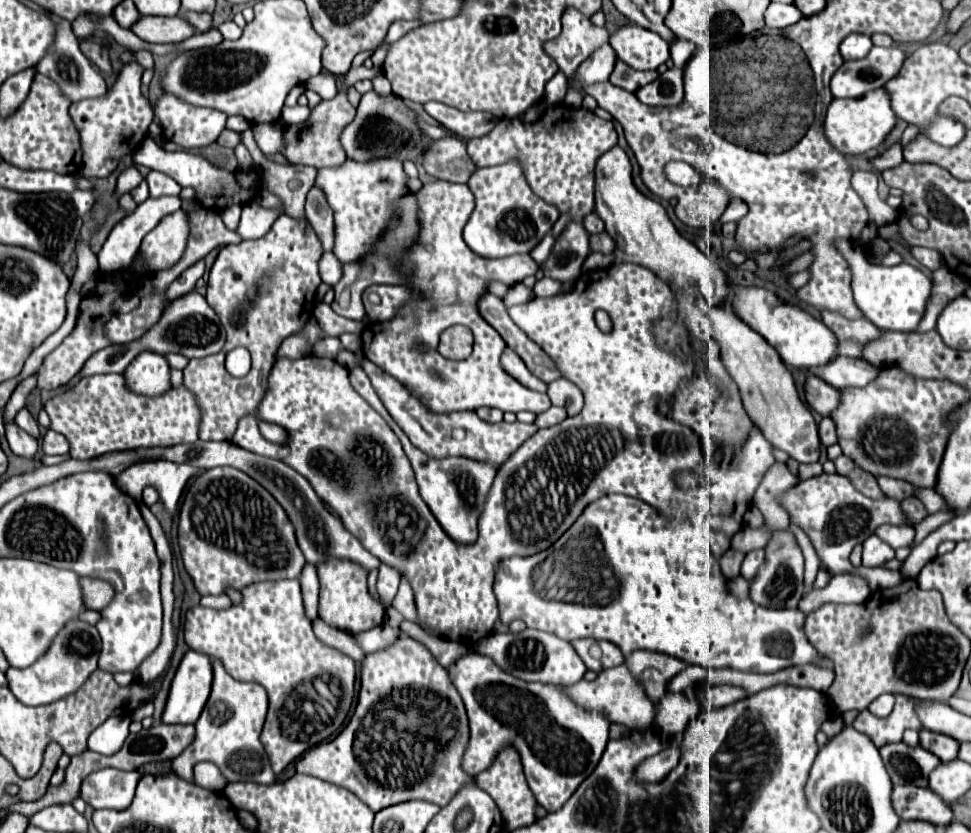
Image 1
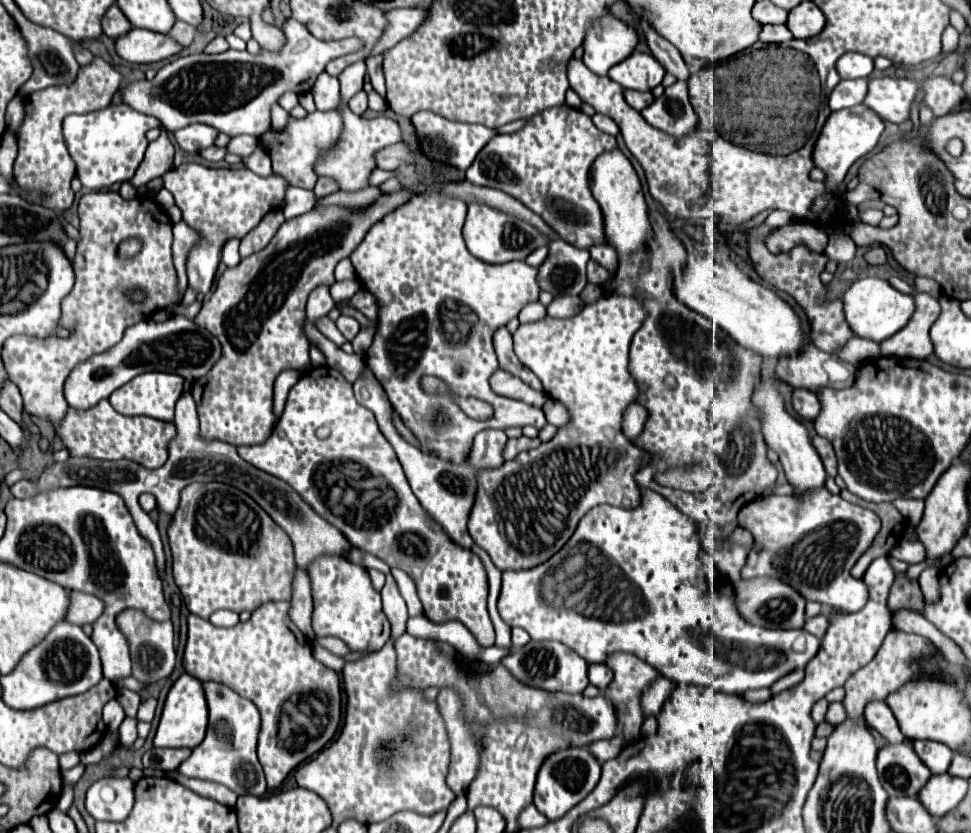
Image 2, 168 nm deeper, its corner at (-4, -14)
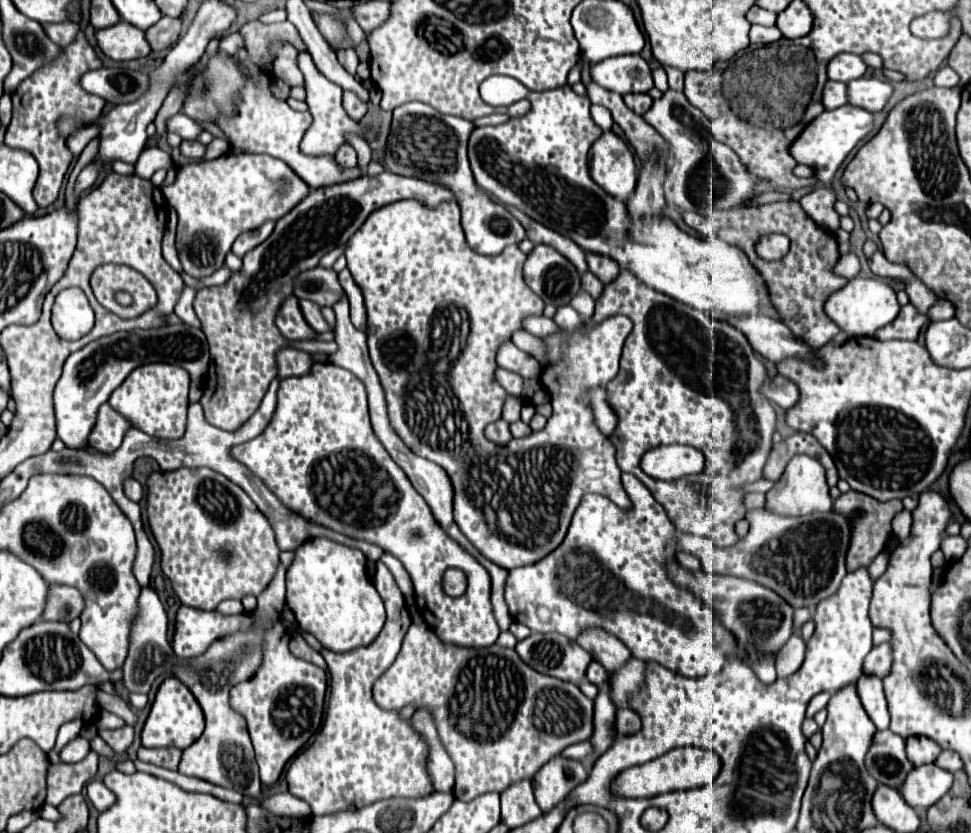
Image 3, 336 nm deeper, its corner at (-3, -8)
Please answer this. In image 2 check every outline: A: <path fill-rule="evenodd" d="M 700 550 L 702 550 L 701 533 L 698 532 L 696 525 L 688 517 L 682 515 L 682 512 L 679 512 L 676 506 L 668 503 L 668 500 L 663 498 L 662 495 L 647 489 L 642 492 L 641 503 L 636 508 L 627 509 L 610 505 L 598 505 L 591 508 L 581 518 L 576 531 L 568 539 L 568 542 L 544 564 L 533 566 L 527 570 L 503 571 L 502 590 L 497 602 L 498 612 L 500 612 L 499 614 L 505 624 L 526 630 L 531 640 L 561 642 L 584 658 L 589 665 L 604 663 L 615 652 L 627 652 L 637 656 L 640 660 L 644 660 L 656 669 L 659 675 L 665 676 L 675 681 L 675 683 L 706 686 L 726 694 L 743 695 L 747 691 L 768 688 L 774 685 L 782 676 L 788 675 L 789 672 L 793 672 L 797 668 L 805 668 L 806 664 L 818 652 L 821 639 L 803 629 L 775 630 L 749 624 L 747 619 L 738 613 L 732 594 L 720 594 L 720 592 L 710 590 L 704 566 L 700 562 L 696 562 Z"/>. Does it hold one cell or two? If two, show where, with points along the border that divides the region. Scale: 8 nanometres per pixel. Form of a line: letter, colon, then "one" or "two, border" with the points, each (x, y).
A: one

